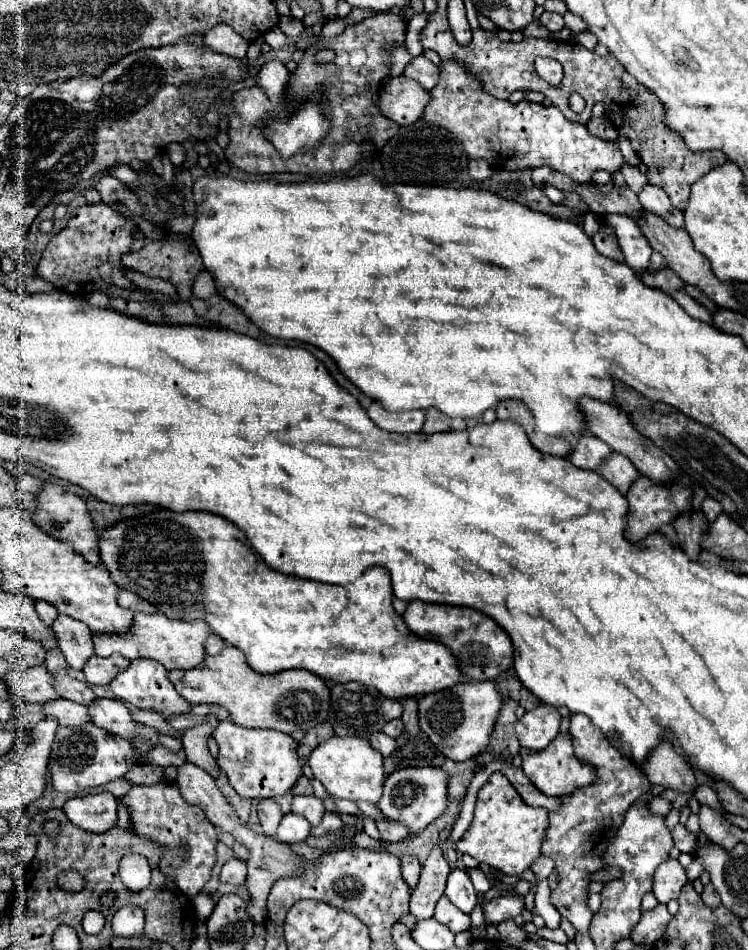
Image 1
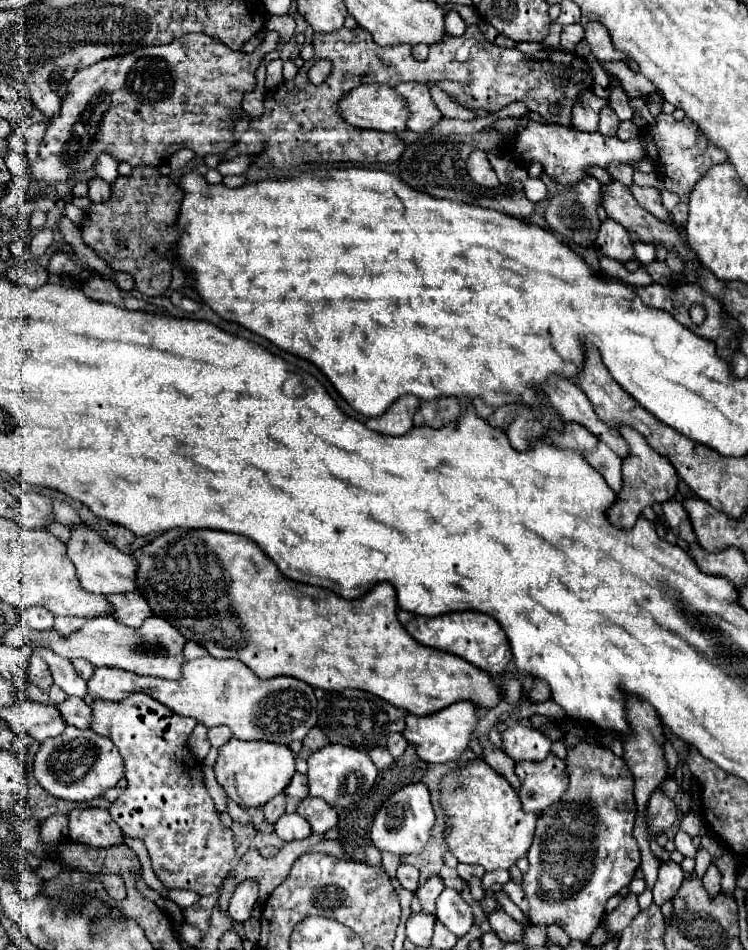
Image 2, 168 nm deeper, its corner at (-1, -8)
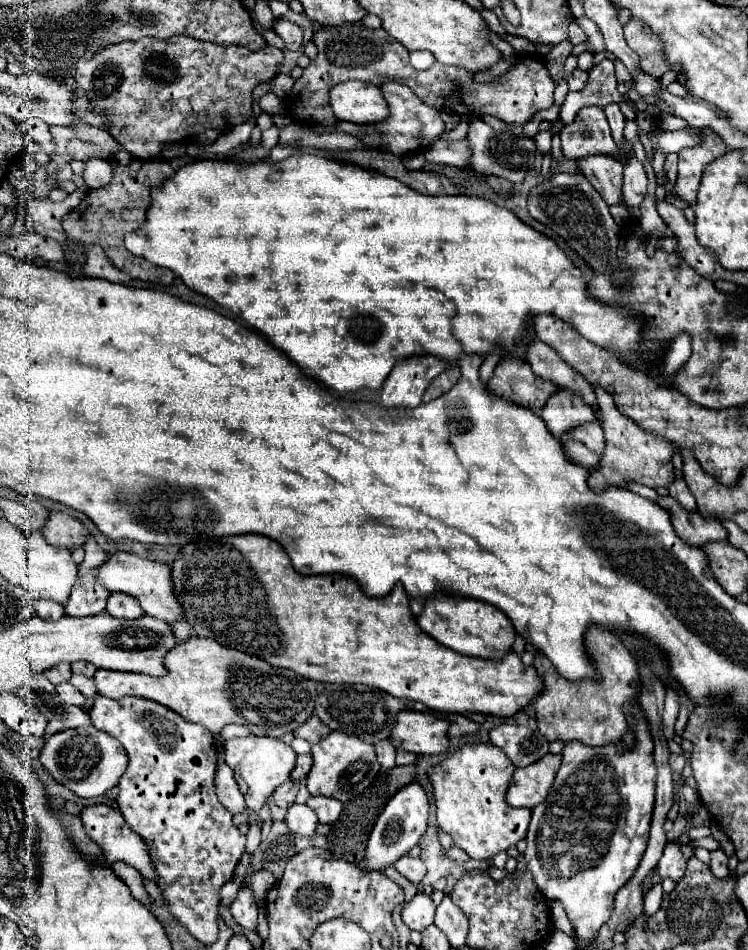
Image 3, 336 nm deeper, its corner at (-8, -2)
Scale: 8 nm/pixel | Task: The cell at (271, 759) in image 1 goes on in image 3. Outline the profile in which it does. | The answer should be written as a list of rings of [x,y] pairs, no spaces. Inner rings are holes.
[[[248,736],[248,738],[230,738],[224,742],[224,760],[234,770],[234,778],[246,798],[248,810],[258,812],[264,802],[272,796],[272,792],[290,778],[290,772],[296,762],[296,752],[292,746],[284,744],[278,738],[262,738],[262,736]]]

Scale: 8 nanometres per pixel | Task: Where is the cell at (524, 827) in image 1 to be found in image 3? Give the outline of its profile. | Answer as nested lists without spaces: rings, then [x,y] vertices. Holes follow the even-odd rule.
[[[464,744],[452,756],[426,770],[436,800],[438,826],[452,836],[470,858],[492,860],[498,852],[508,850],[526,836],[530,810],[512,808],[504,802],[508,780],[514,768],[508,764],[508,756],[494,744]]]

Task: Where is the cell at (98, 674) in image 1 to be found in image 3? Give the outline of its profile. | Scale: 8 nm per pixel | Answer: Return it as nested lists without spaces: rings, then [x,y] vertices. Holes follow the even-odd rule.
[[[190,636],[178,642],[164,654],[166,676],[154,678],[134,672],[96,670],[94,682],[100,694],[122,700],[126,696],[140,696],[154,700],[188,722],[202,724],[212,734],[220,734],[226,724],[244,724],[256,736],[280,738],[294,732],[314,714],[316,686],[312,680],[298,676],[292,670],[274,668],[258,656],[222,646],[212,638]]]

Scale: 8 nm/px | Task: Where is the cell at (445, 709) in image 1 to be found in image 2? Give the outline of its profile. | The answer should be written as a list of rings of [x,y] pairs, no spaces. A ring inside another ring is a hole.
[[[457,702],[451,704],[435,714],[429,716],[407,716],[407,728],[403,730],[405,738],[409,744],[413,744],[417,748],[417,754],[421,760],[425,762],[437,762],[437,764],[445,764],[445,762],[453,762],[459,760],[463,756],[463,752],[467,750],[469,742],[475,736],[475,728],[477,728],[477,706],[473,702]]]

